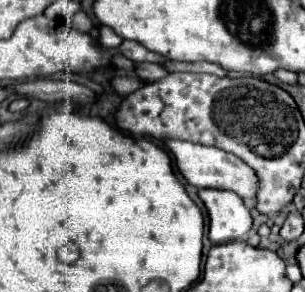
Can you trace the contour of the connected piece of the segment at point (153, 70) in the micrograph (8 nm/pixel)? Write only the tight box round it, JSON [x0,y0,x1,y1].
[134,62,168,82]

